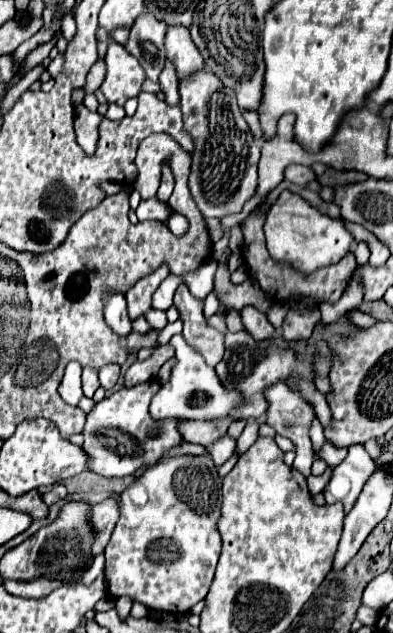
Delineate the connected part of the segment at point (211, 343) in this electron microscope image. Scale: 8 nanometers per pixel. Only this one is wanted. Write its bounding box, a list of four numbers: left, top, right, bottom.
[175,282,223,368]

